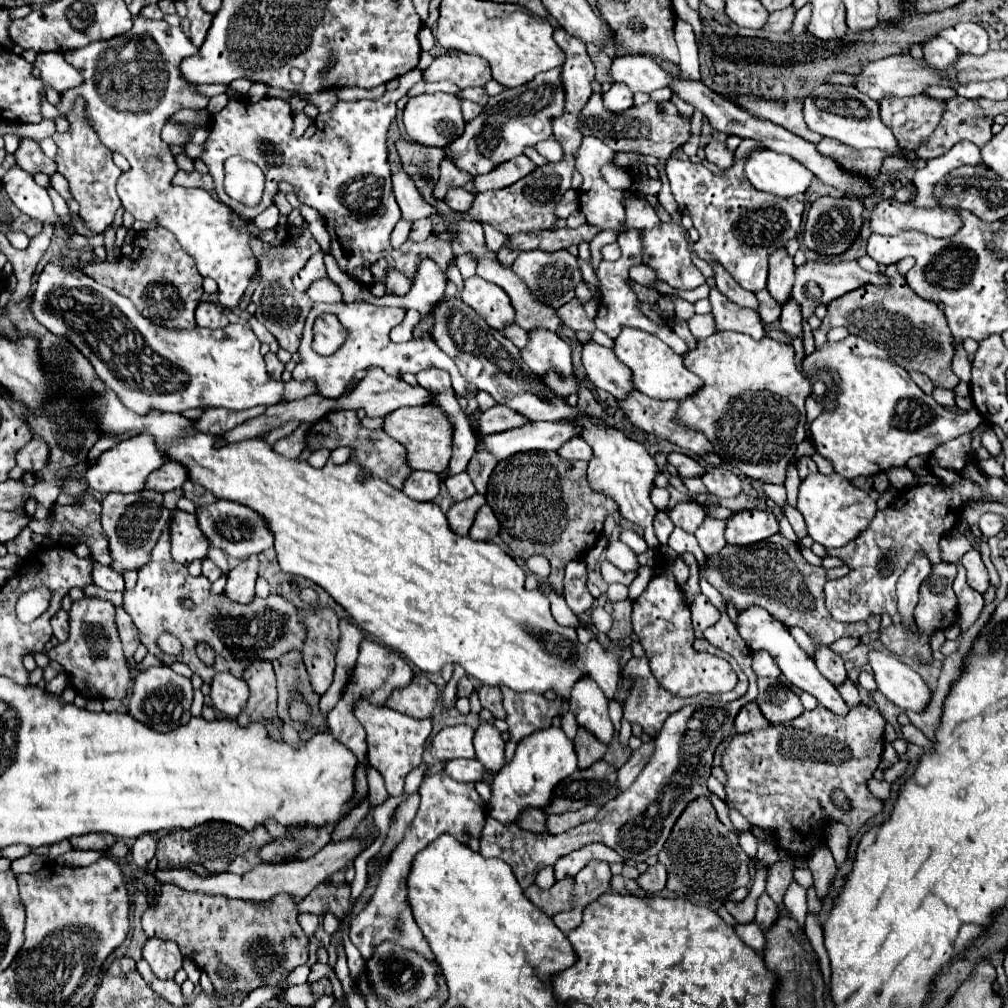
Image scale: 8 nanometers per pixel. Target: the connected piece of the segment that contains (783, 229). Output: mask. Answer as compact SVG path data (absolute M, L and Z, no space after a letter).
M668 161L666 175L676 203L682 213L692 217L694 227L700 233L700 239L694 245L696 253L704 261L710 261L712 255L744 289L752 293L764 289L770 255L776 249L786 247L786 243L800 233L804 195L780 197L754 189L742 173L742 161L736 161L722 175L714 175L702 163Z

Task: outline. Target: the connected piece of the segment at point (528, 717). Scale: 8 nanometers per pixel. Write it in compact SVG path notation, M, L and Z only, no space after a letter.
M502 685L502 697L504 697L504 709L506 709L506 723L510 731L510 739L506 741L506 763L512 761L514 749L520 739L534 733L536 729L548 727L552 723L552 717L558 715L564 699L556 697L554 701L544 699L536 693L516 693L510 687Z

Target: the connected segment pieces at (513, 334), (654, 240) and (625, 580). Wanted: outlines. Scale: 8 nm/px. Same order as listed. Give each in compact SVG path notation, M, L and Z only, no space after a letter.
M510 325L510 329L504 331L504 335L518 347L518 349L524 349L528 345L528 333L524 329L520 329L518 325Z
M674 221L660 223L658 227L644 229L642 233L646 233L646 261L644 263L648 263L652 269L656 269L660 281L666 281L668 285L684 291L693 290L706 283L706 277L690 261L686 239L684 239L684 233L678 223L674 223Z
M604 561L602 567L600 567L600 571L602 571L602 577L604 577L606 583L622 583L622 585L630 585L630 583L634 581L634 577L636 577L636 571L624 573L624 571L620 571L618 567L614 567L610 561Z

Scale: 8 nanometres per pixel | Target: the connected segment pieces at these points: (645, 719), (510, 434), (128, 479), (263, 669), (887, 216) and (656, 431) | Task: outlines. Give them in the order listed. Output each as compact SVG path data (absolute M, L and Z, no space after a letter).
M632 657L624 665L622 675L624 675L624 679L632 681L628 697L626 697L624 705L622 705L624 719L630 721L630 723L638 723L644 729L644 733L650 735L650 737L656 737L660 733L660 729L662 729L662 725L664 725L664 721L666 721L668 715L672 715L674 711L682 709L688 703L696 703L696 697L692 697L692 699L678 699L676 695L670 695L662 685L658 685L658 681L654 679L654 675L652 675L652 671L648 667L648 659L646 657L642 657L642 659Z
M536 421L502 433L478 437L476 451L486 451L496 459L508 459L520 451L556 451L566 439L578 433L578 423Z
M136 435L130 441L120 441L112 449L104 451L96 459L96 463L92 463L90 467L84 469L82 481L90 489L94 489L102 495L108 495L110 491L112 493L136 493L136 491L142 491L146 477L158 467L162 467L162 453L158 453L158 449L154 449L154 439L146 437L146 435Z
M260 661L258 665L250 665L244 673L244 681L250 687L250 699L236 719L238 725L262 723L272 739L282 741L282 721L276 711L276 675L272 663Z
M882 199L870 213L870 229L878 235L898 235L918 229L932 237L950 237L960 229L960 221L952 209L922 209L894 199Z
M634 389L634 391L630 391L624 399L618 399L618 405L620 405L620 409L624 411L624 415L630 419L630 423L636 425L638 429L646 431L646 433L652 433L652 435L656 435L656 437L660 437L660 439L666 439L666 441L670 441L670 443L682 447L682 449L688 449L688 451L694 453L694 455L702 455L702 453L706 453L706 451L712 451L712 445L710 445L710 441L706 439L704 433L698 433L698 431L680 427L680 425L676 423L676 419L674 419L676 405L678 405L676 401L670 401L670 399L666 399L666 401L652 399L652 397L646 397L644 393L638 393L638 391Z

